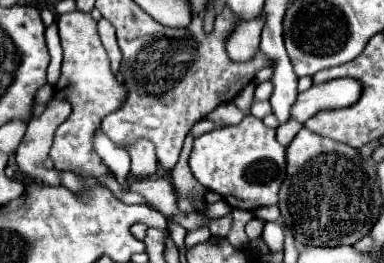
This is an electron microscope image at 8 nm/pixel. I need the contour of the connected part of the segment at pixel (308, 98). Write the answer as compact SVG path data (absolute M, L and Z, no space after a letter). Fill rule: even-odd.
M338 78L298 94L298 100L290 108L290 118L304 124L318 110L348 108L360 100L362 85L352 78Z

